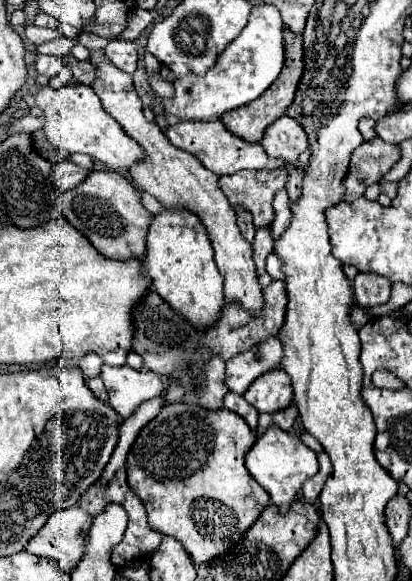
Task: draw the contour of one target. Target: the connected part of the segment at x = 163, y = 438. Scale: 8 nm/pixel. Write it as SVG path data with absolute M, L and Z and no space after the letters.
M167 404L159 416L155 420L151 420L139 434L139 438L135 440L135 444L131 446L129 450L129 456L127 456L127 482L131 486L131 490L141 498L141 502L145 504L147 508L147 514L149 514L149 526L155 530L155 532L161 532L161 534L167 534L167 536L173 536L177 542L183 544L185 552L189 554L189 558L193 560L193 564L211 564L215 562L217 558L221 558L223 554L227 554L237 542L243 540L243 536L247 534L247 530L255 524L255 520L261 516L261 512L271 504L271 498L267 496L267 492L263 492L263 488L259 488L259 484L255 484L255 480L251 480L251 474L247 472L245 468L245 454L251 450L251 446L255 444L257 436L255 432L251 432L251 428L247 426L247 422L241 418L241 416L235 416L235 412L227 412L225 408L219 410L219 412L207 412L205 408L197 406L197 404Z

